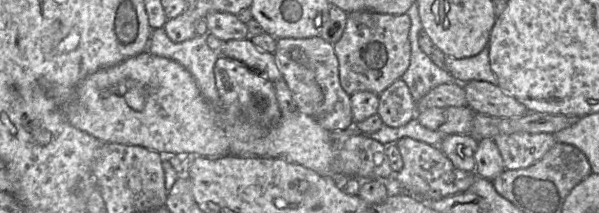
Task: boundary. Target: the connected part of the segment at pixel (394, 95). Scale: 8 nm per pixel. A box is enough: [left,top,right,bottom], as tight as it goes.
[377,79,416,128]

